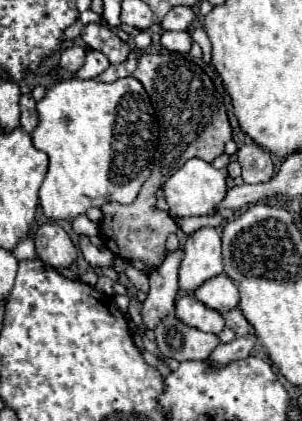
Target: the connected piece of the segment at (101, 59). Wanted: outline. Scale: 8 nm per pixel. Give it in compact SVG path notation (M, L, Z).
M89 50L87 52L87 58L85 58L85 64L83 68L87 68L87 76L85 78L95 78L99 74L103 74L103 70L109 68L109 60L103 52L97 52L97 50Z

